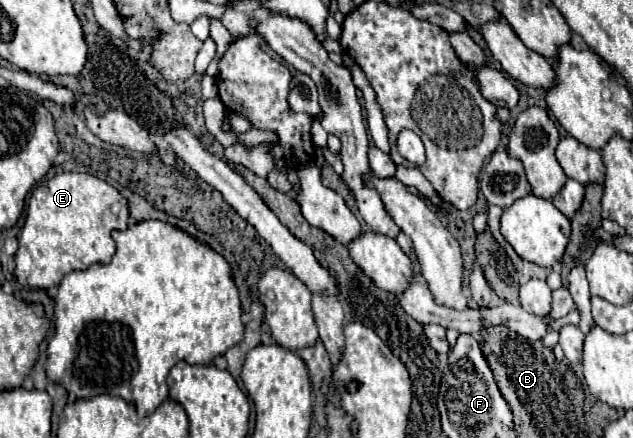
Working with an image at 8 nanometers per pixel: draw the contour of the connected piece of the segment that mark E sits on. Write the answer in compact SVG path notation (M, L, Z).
M60 173L46 183L40 183L32 189L26 223L18 237L18 251L16 251L16 281L26 289L46 289L56 287L60 279L70 271L86 271L96 263L108 263L114 255L114 241L110 239L112 231L120 231L128 227L128 205L126 199L106 181L88 175L88 173Z

